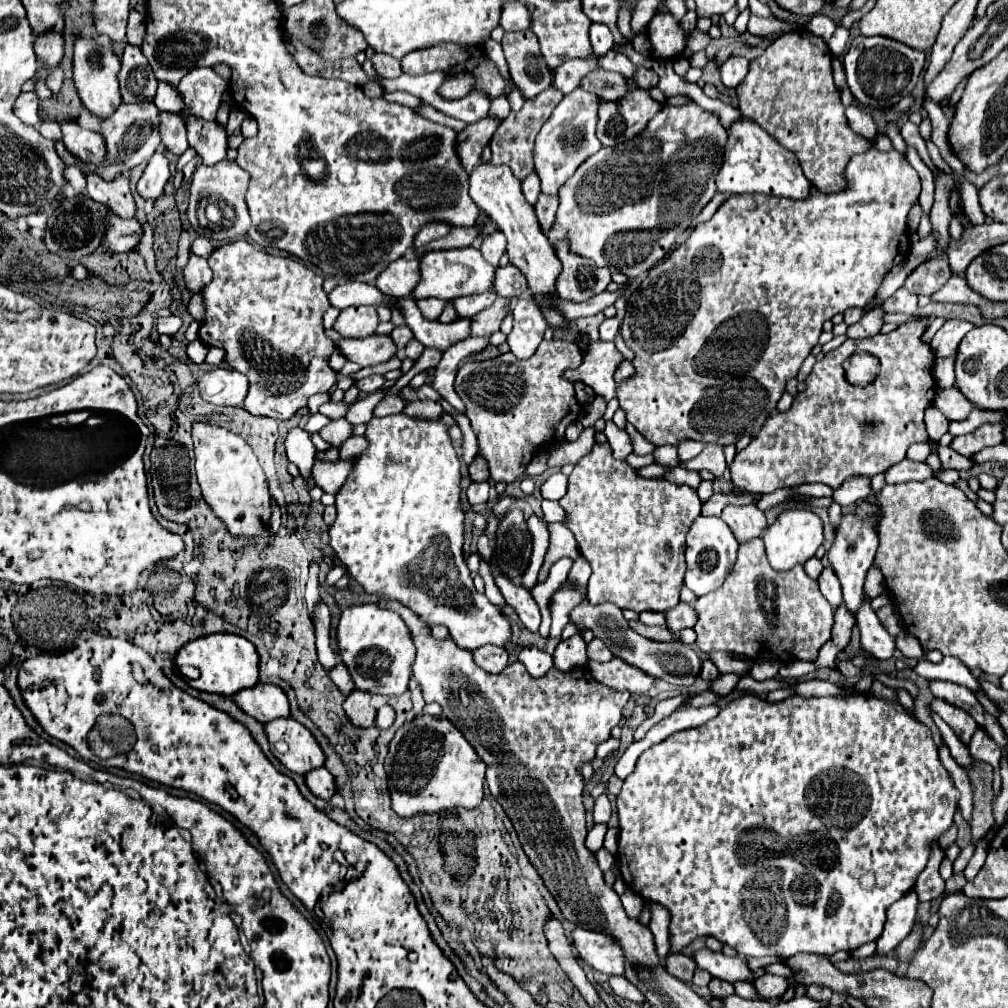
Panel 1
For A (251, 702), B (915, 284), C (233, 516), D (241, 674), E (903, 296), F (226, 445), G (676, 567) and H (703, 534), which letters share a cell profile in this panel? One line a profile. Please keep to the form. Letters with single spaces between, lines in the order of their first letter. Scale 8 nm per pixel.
A
B
C F
D
E
G
H

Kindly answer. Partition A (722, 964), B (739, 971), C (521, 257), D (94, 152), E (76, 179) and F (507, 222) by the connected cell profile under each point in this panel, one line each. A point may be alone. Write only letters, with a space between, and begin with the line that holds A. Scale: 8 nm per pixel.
A B
C F
D
E

